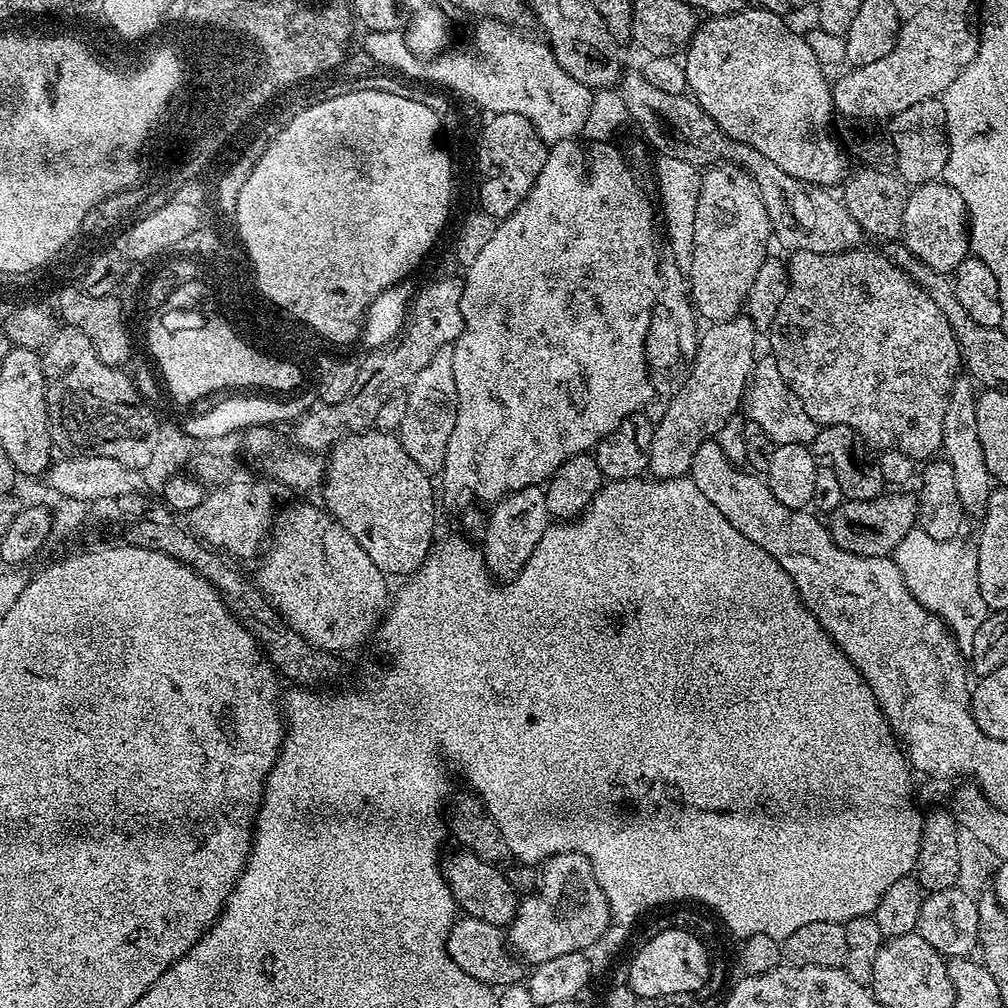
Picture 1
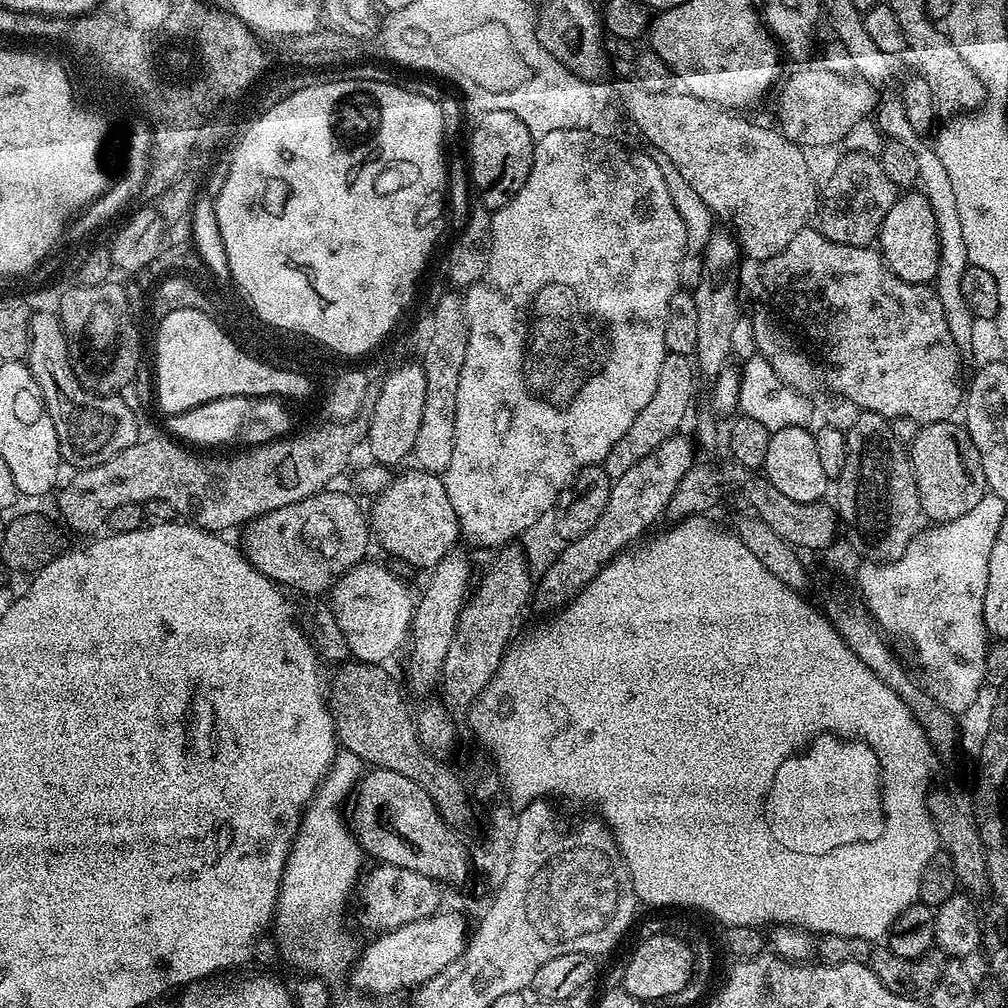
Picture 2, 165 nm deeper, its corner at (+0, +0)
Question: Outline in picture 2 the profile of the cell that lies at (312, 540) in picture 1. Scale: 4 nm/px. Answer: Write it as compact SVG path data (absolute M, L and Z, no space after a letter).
M361 562L341 576L336 590L336 610L344 631L348 631L348 640L352 647L364 659L380 659L390 656L391 651L400 644L404 628L407 627L411 594L409 585L399 580L388 568L380 564Z

